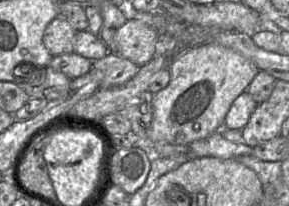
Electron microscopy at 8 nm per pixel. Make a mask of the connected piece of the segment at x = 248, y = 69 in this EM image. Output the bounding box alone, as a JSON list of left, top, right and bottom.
[147,43,260,145]

